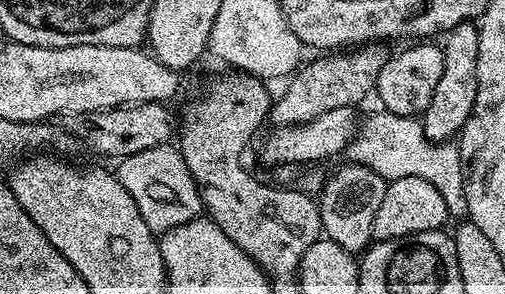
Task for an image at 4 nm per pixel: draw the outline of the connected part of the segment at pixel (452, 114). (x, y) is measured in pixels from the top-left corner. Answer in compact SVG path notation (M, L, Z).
M475 23L459 24L443 37L444 69L434 98L422 114L424 134L431 142L448 142L459 133L460 127L474 110L474 94L478 94L478 30Z

